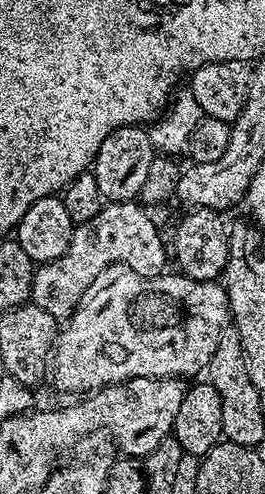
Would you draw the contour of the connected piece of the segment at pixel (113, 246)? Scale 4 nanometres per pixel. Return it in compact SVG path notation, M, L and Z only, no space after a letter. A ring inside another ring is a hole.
M136 201L111 202L102 205L101 211L95 216L91 216L91 220L76 223L73 227L71 244L67 244L67 252L63 252L63 256L59 256L55 260L40 263L34 269L32 305L43 308L43 312L47 312L52 318L68 319L69 315L77 309L81 299L90 293L91 287L98 281L96 278L108 266L113 266L116 262L122 262L125 265L122 267L128 273L136 274L138 278L157 278L166 269L167 246L166 243L165 246L161 243L161 234L157 231L156 224L144 213L148 214Z

